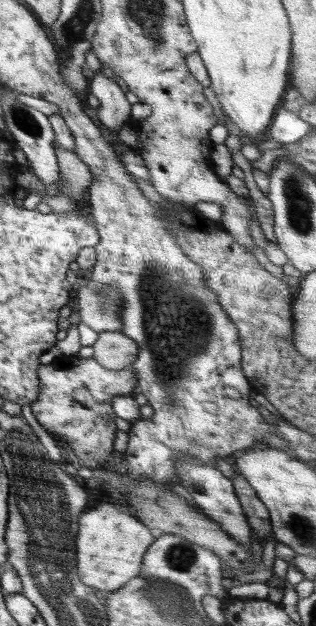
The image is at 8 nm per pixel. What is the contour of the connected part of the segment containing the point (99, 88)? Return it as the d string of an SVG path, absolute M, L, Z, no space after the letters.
M101 72L90 75L90 92L98 98L100 106L97 109L98 119L102 126L112 133L119 134L123 124L131 118L131 104L126 99L122 88Z

